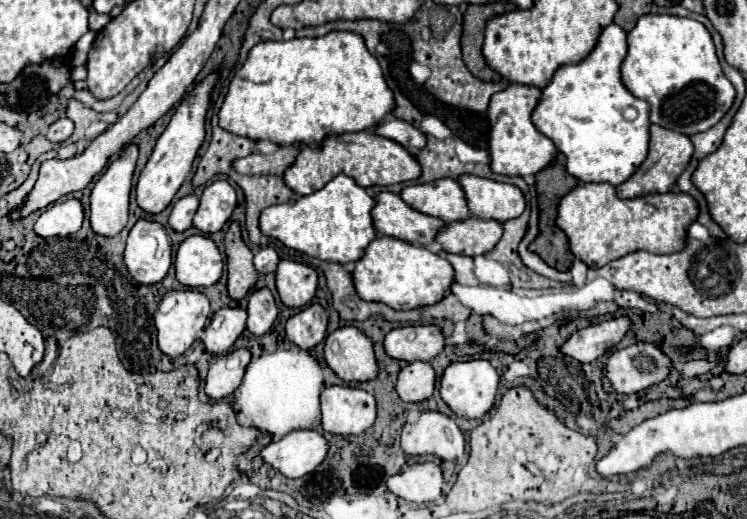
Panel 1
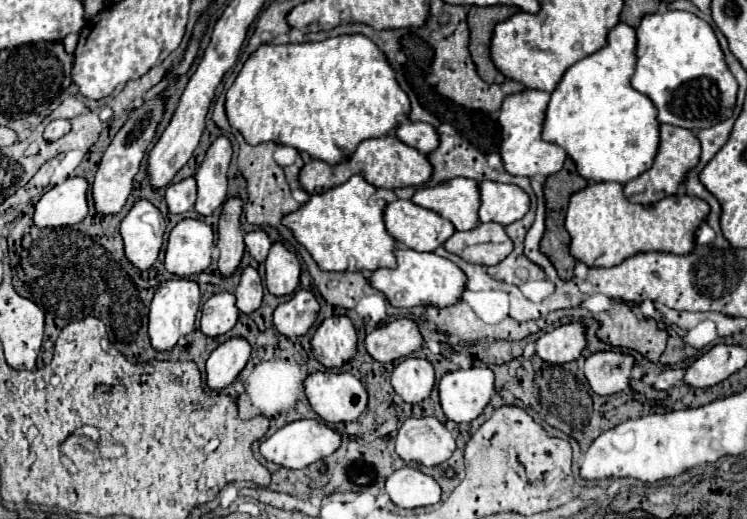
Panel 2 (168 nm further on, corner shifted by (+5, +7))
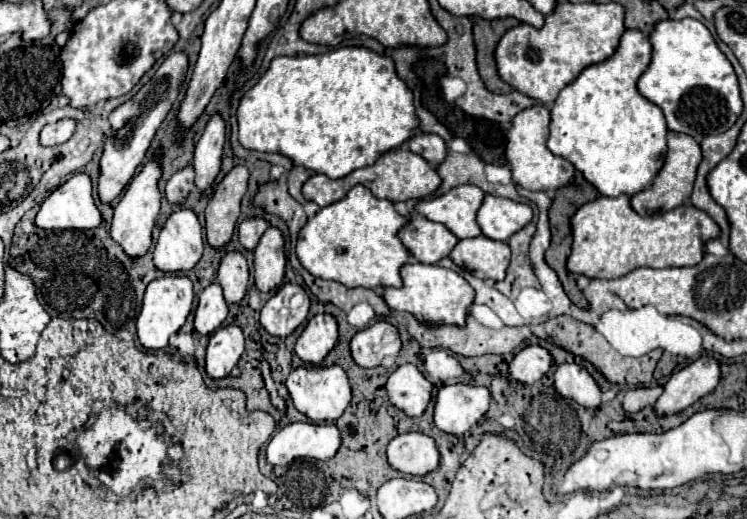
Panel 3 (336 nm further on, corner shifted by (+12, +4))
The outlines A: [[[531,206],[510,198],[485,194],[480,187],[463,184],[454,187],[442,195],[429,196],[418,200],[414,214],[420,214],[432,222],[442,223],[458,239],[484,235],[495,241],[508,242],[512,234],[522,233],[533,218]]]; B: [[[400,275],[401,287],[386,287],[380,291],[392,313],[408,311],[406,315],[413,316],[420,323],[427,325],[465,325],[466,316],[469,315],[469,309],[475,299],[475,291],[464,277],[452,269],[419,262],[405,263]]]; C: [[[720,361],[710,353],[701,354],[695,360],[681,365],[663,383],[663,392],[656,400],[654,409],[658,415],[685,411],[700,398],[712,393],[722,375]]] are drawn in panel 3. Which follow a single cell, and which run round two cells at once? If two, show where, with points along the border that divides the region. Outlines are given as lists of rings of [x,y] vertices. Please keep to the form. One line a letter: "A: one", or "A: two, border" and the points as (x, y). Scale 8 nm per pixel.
A: two, border (485, 194), (475, 215), (475, 221), (482, 233)
B: one
C: one

